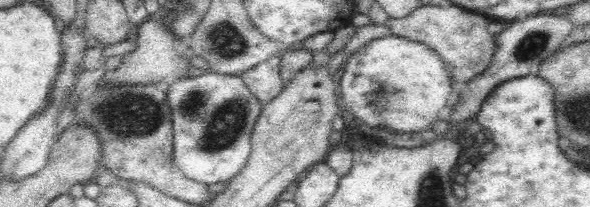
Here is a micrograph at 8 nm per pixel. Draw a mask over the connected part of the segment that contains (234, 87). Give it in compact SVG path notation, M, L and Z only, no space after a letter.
M203 72L203 76L185 76L163 86L171 110L173 128L173 164L199 184L227 182L241 172L251 154L251 138L263 104L249 94L239 76Z

